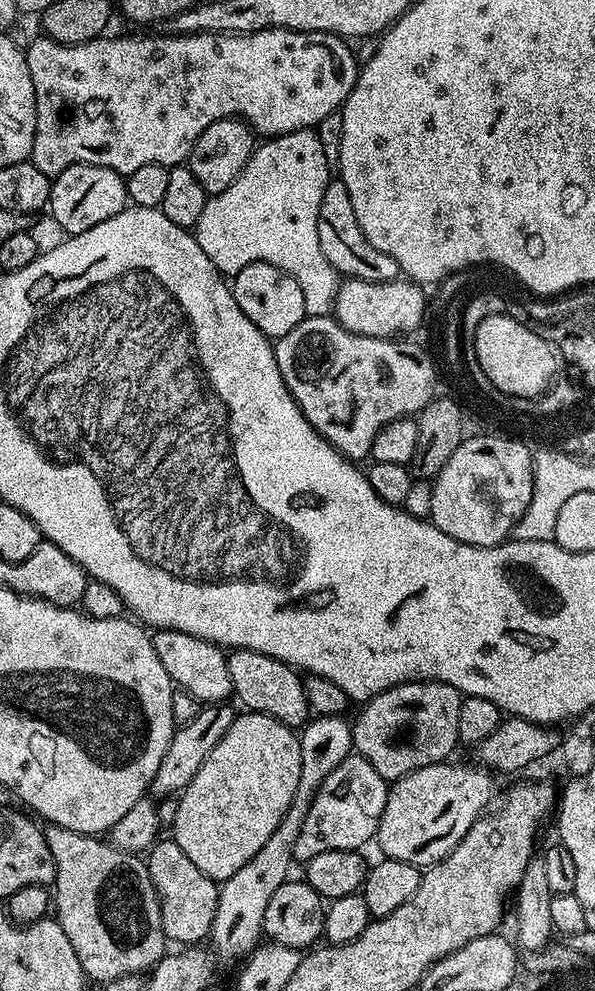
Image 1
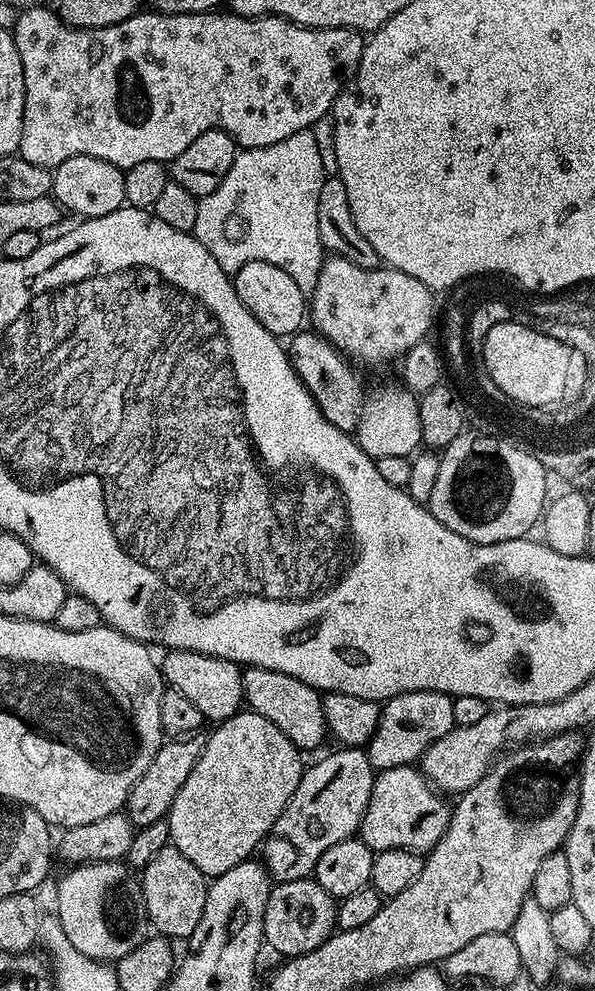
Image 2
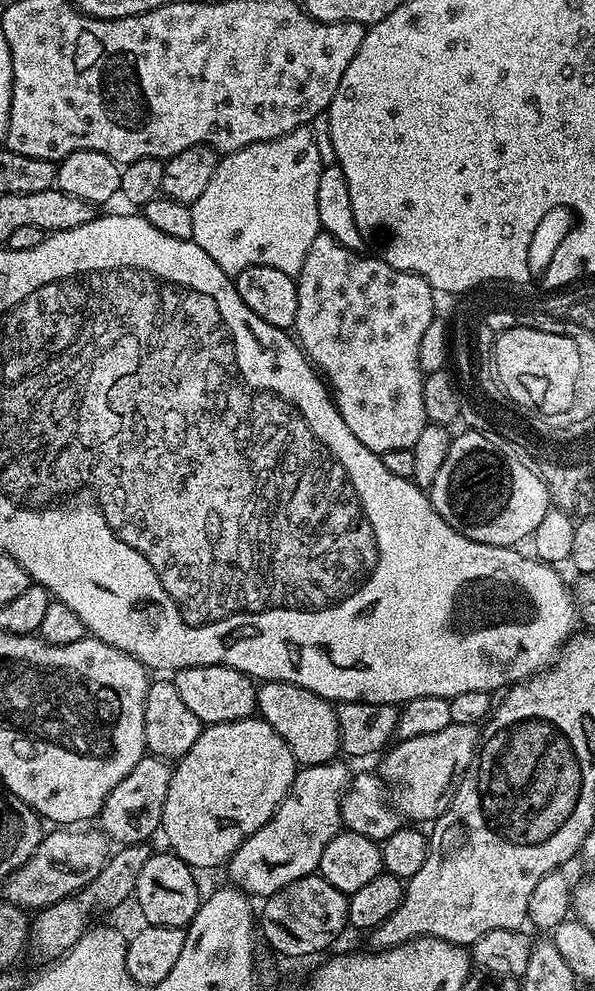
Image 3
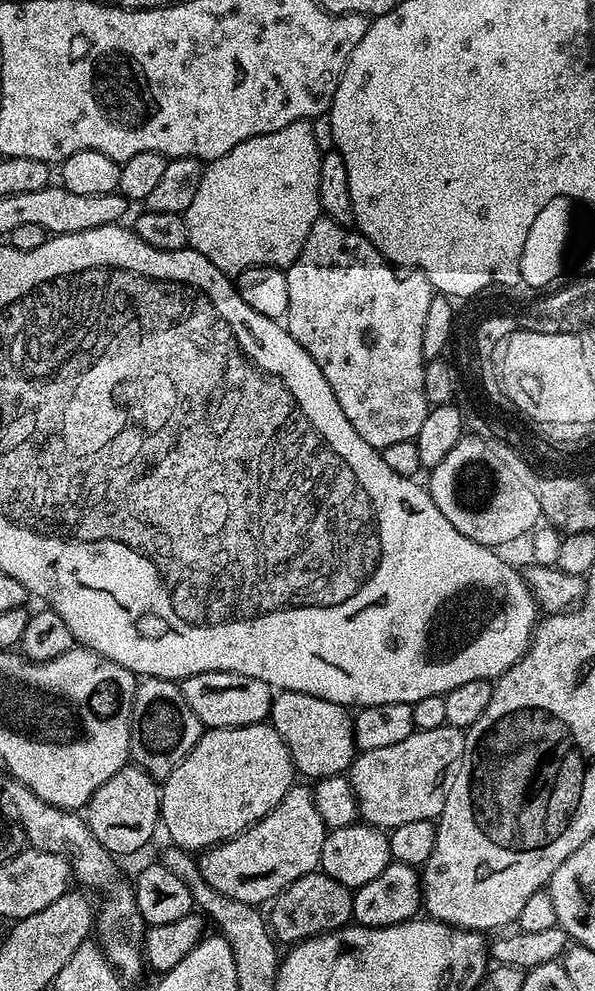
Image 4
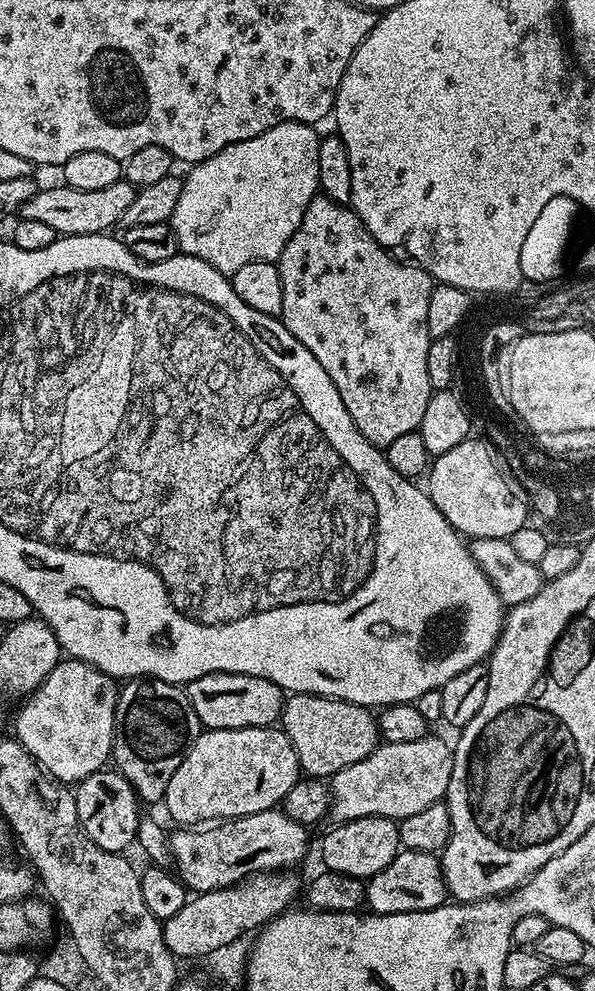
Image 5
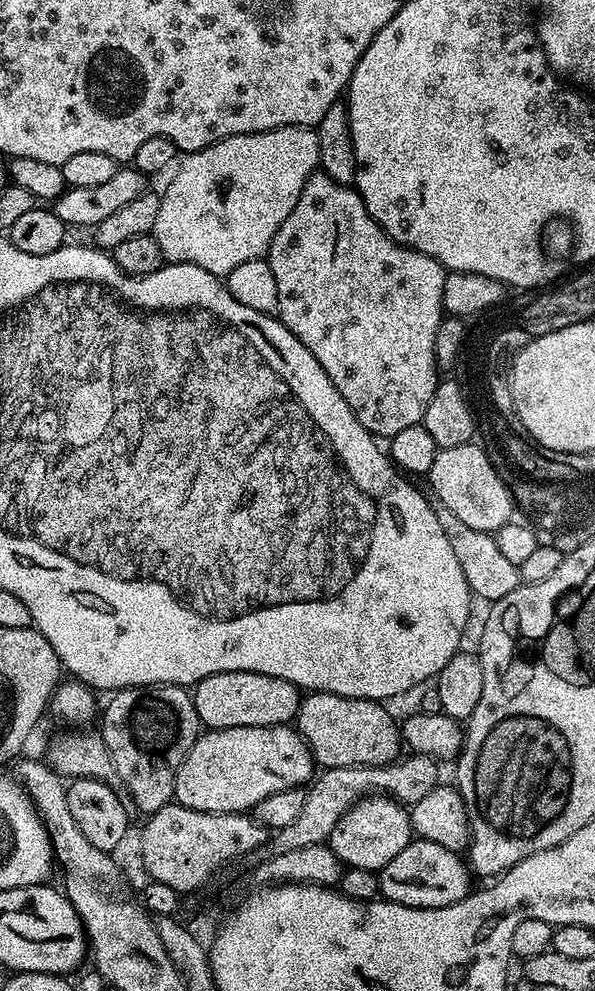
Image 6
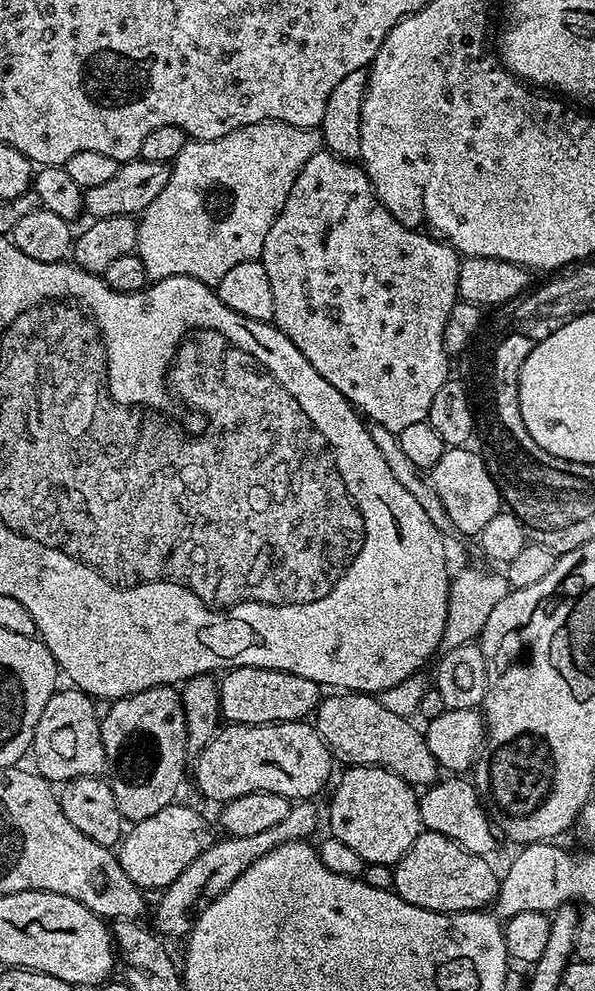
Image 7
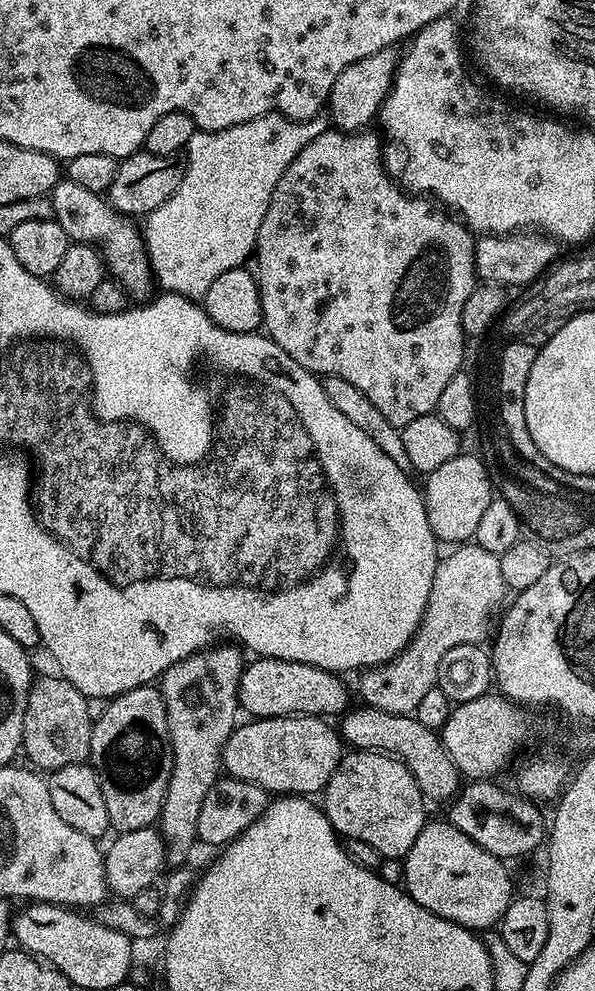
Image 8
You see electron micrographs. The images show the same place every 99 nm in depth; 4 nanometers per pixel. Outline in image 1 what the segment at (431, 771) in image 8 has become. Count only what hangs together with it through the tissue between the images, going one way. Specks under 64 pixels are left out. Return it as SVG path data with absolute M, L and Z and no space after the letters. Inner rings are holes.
M245 648L229 651L227 658L235 699L240 699L247 711L266 714L293 730L299 730L308 723L310 709L306 702L304 680L297 669L290 664L283 664L278 658Z

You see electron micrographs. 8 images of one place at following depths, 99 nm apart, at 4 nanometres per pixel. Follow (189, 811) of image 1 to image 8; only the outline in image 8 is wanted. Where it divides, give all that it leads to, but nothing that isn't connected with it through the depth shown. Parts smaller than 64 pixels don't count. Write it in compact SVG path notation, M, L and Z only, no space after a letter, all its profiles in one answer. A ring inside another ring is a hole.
M265 716L247 722L232 729L224 747L222 768L229 777L256 783L269 794L308 798L313 795L311 792L323 793L342 755L342 737L333 725L328 725L331 723L327 719Z

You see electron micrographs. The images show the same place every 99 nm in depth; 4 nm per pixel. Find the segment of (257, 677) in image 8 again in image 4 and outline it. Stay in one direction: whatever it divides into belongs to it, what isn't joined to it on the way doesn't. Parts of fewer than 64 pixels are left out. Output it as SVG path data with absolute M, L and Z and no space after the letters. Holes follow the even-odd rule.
M203 672L183 680L180 689L190 710L198 714L205 729L241 728L251 724L262 724L269 719L272 711L273 685L258 678L250 678L246 674Z

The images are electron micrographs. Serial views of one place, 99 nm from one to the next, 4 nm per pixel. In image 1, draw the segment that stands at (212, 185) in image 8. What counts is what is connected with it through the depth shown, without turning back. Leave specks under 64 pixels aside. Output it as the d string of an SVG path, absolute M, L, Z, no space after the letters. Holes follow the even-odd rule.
M303 128L290 134L265 139L252 149L252 156L246 162L242 174L234 178L226 190L209 195L206 210L198 218L194 238L206 253L206 258L225 277L231 278L248 264L266 262L294 278L302 290L305 316L326 316L333 311L336 292L342 283L334 266L322 254L322 242L318 242L318 206L322 206L322 194L330 179L328 156L320 141L319 131Z

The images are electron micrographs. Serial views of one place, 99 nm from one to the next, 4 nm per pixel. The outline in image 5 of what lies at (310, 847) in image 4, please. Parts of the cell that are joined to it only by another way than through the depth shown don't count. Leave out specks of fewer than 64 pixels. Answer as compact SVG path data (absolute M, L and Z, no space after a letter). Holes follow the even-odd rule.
M279 807L267 808L258 814L246 814L233 820L213 823L211 826L180 826L171 833L174 868L184 887L193 893L213 892L219 888L232 888L241 884L248 877L262 872L278 872L291 869L308 852L309 829L303 824L294 822Z

